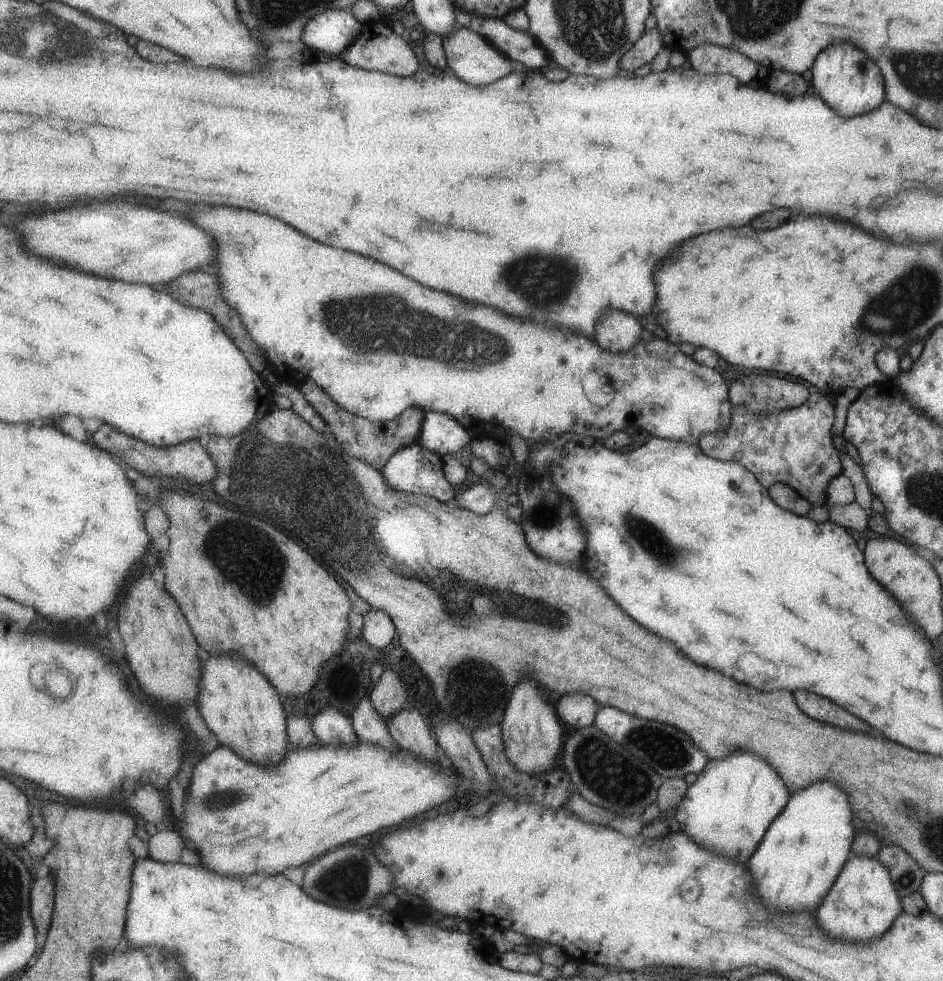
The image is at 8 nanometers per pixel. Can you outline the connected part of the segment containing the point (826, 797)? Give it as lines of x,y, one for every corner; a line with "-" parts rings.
821,782
795,792
768,827
761,840
765,844
745,862
755,880
755,894
761,904
775,912
815,910
851,855
855,836
843,790
829,782

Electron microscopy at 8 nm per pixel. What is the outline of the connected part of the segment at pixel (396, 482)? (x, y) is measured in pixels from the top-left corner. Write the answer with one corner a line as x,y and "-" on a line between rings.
417,443
400,448
378,471
384,477
385,484
394,491
433,497
441,503
447,503
454,498
453,488
449,481
445,480
441,456

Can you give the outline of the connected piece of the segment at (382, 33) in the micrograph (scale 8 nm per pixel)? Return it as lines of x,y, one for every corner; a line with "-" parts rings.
383,20
369,21
362,25
360,35
341,54
344,61
351,66
367,69
368,71
379,71
380,73
393,74
401,77
412,75
417,68
417,58
413,50
391,31
390,25

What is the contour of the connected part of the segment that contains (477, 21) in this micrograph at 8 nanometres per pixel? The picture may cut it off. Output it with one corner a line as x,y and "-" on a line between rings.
455,9
456,26
478,32
485,36
494,47
500,48
511,60
527,68
543,68
547,64
548,54
541,45
523,31
513,30
499,17
478,17
477,15

